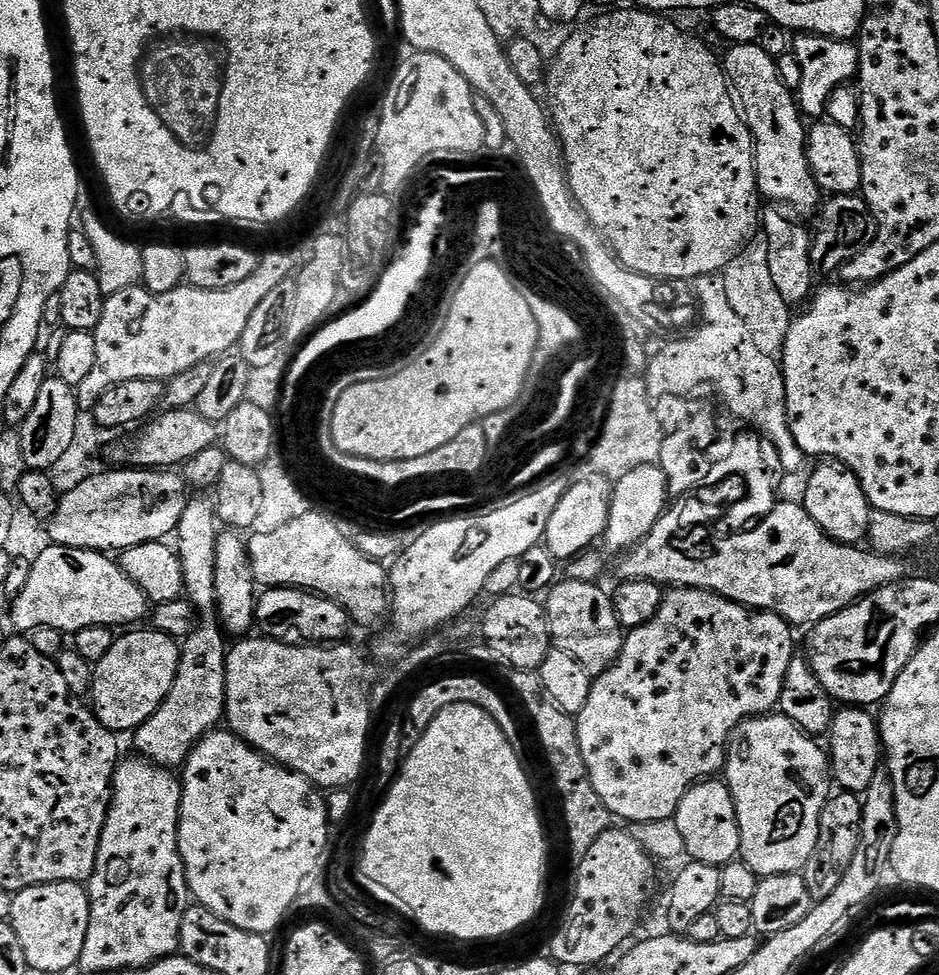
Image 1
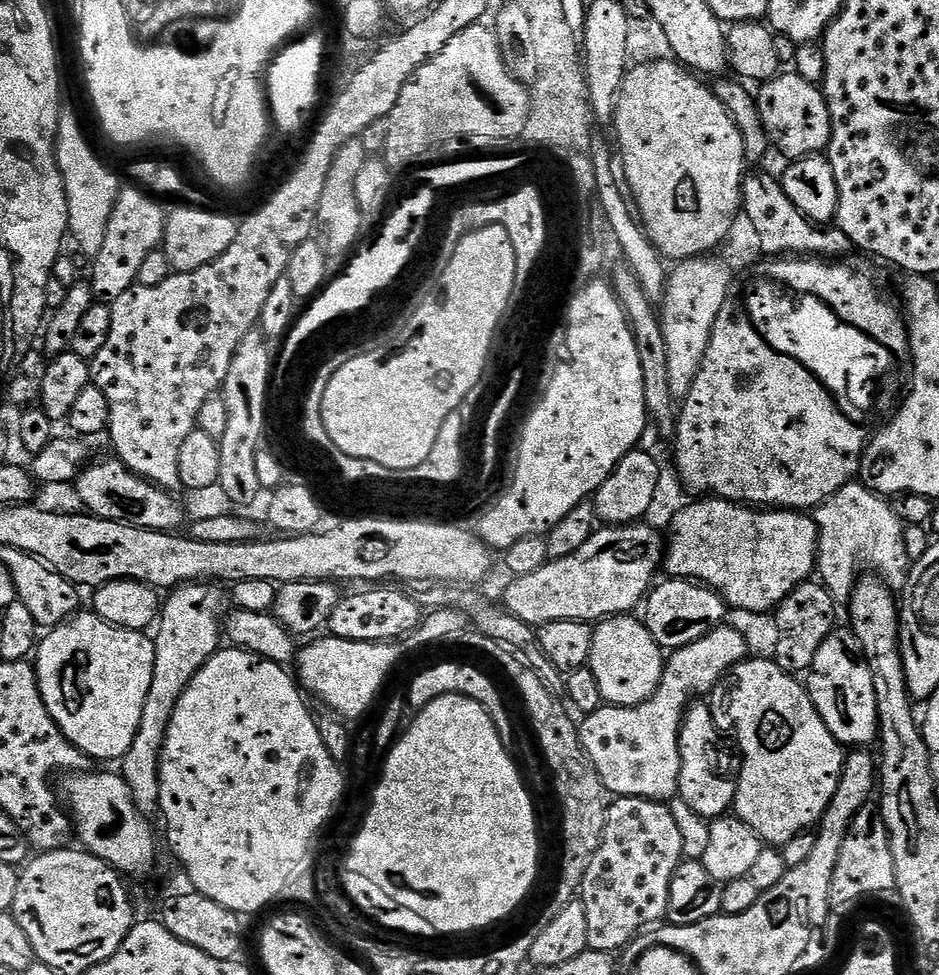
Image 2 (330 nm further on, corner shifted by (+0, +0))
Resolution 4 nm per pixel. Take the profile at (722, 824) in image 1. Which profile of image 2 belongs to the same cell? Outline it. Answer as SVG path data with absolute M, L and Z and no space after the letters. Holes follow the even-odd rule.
M696 702L684 714L684 725L680 728L680 790L679 799L694 810L694 814L711 822L725 815L736 802L738 760L724 745L720 728L704 702Z

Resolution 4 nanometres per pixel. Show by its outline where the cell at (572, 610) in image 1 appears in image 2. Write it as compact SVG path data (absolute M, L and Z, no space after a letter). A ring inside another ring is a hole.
M635 615L609 616L597 623L592 630L590 658L586 667L598 681L604 704L629 708L646 702L658 688L664 673L665 653L658 642L646 630L643 619Z

